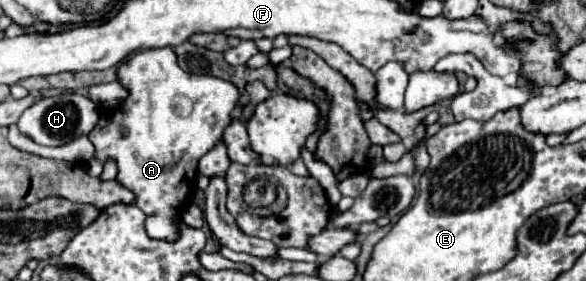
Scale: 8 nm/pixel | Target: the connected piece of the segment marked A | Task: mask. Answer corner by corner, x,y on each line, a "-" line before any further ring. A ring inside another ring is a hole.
152,48
140,50
130,60
122,62
116,70
118,82
128,90
128,96
106,116
100,116
100,122
88,134
96,152
94,158
100,162
114,160
118,168
116,182
128,188
134,194
132,204
148,214
148,236
152,240
178,240
178,224
180,214
186,206
192,204
192,194
196,190
196,166
198,160
214,148
218,136
222,136
222,128
230,124
232,110
238,102
238,88
234,84
226,84
226,80
214,80
214,76
192,76
178,66
178,56
174,48
-
178,96
184,96
190,102
176,102

